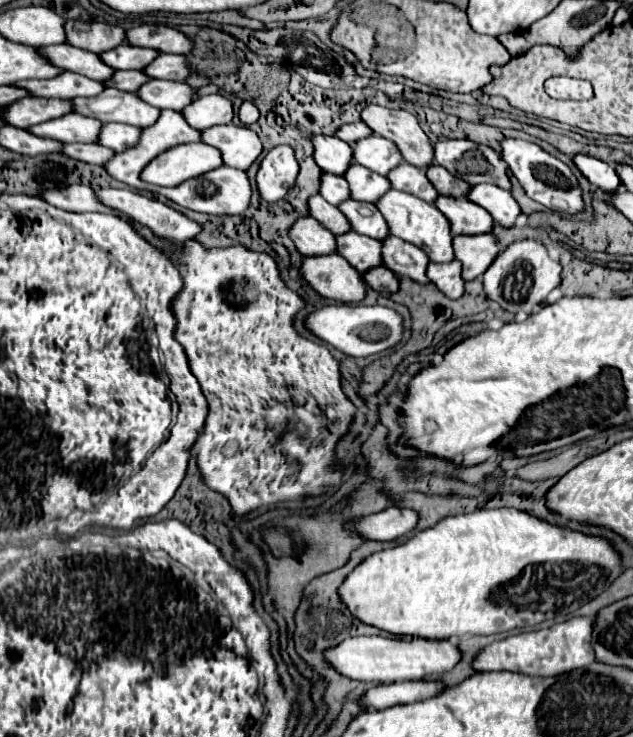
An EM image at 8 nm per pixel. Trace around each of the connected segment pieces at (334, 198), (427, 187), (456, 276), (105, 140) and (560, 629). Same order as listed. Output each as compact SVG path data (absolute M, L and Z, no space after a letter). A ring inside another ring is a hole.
M324 173L324 175L322 175L320 195L322 195L328 203L338 205L338 203L344 203L344 201L350 199L350 187L348 187L348 183L346 183L344 177Z
M400 163L394 171L390 171L388 179L390 179L394 189L412 193L412 195L424 199L426 203L434 203L438 199L438 191L428 181L426 173L410 163Z
M456 259L450 263L430 263L428 273L430 281L450 299L460 299L464 295L464 279L462 279L462 263Z
M106 123L102 125L100 131L100 145L110 147L114 151L126 151L134 145L138 145L142 129L134 127L134 125L126 125L126 123Z
M574 617L564 623L552 625L548 629L530 631L506 637L502 641L494 641L486 649L482 649L474 661L474 669L478 671L518 671L524 675L542 675L554 677L578 667L588 667L594 661L592 649L592 629L596 617Z

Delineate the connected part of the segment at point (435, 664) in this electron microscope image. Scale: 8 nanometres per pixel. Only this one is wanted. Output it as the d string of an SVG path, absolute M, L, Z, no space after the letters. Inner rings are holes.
M350 637L338 647L328 651L328 661L338 669L338 673L358 679L358 681L378 681L378 683L398 683L416 681L428 675L442 675L452 671L462 659L462 651L448 639L388 639L388 637Z

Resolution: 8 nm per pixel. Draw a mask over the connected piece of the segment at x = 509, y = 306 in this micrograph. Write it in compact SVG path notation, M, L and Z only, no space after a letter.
M518 241L512 243L506 251L502 251L498 259L488 267L488 271L484 273L484 291L492 301L500 303L506 311L524 311L530 315L532 309L542 305L546 301L546 295L560 285L560 273L560 263L548 255L542 243Z

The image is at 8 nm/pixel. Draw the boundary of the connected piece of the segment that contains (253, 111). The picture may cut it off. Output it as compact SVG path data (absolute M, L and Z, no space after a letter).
M244 101L242 107L240 107L240 111L238 111L238 117L240 117L240 121L244 125L252 125L254 121L258 121L260 111L258 111L258 107L252 101Z

